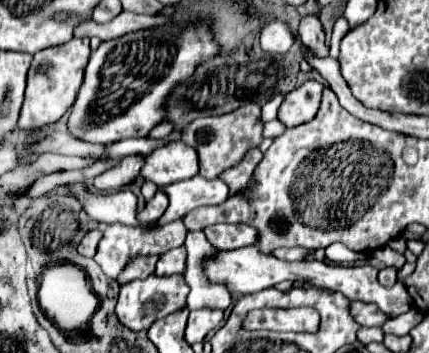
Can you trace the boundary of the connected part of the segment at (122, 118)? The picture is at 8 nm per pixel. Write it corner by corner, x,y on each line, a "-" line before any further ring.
171,20
165,26
149,28
143,32
125,34
115,40
101,42
101,46
91,54
89,64
85,68
85,80
75,100
73,112
69,116
69,130
73,136
85,142
109,144
115,140
131,138
131,136
147,136
153,126
157,126
165,118
165,98
169,96
171,88
185,82
193,70
215,56
217,44
213,42
211,34
203,26
175,26

